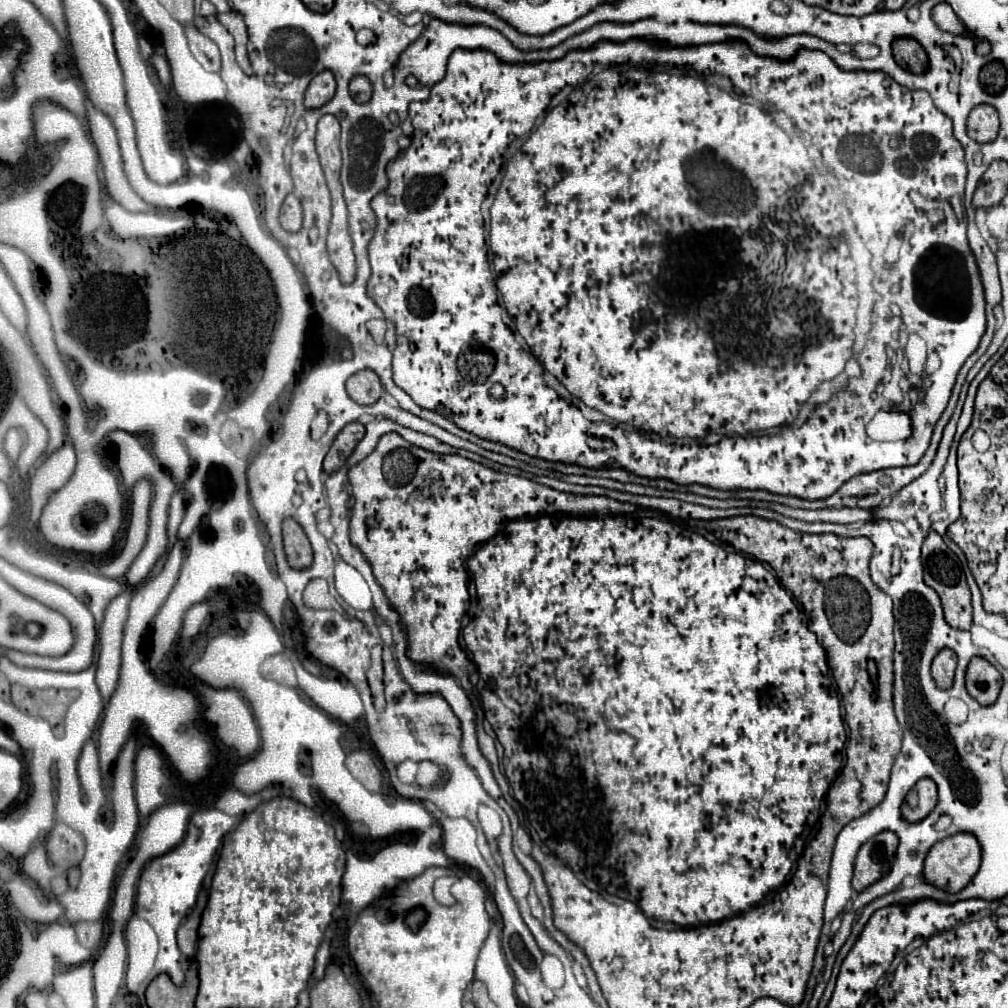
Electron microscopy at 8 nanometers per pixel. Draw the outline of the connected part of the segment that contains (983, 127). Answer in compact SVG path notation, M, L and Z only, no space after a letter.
M977 105L967 119L967 135L977 143L989 143L999 133L999 117L991 105Z

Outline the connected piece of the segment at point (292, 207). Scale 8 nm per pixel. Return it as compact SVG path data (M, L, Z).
M287 195L281 207L281 227L285 231L299 231L301 229L301 221L303 221L303 209L301 209L301 201L295 195Z

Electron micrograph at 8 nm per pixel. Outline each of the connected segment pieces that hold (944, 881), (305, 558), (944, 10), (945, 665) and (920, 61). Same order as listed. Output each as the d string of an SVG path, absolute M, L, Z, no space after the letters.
M971 833L951 835L931 847L925 857L923 877L927 883L947 891L961 891L977 873L981 847Z
M295 519L283 521L283 541L285 541L287 561L293 569L305 569L311 565L313 551L309 545L309 539Z
M939 3L933 9L933 21L941 31L947 31L947 33L953 33L953 35L963 35L963 37L971 35L967 31L967 27L963 25L963 21L955 15L951 5L947 5L947 3Z
M951 649L939 651L939 655L933 659L933 665L931 665L931 675L937 687L949 689L953 685L955 667L957 667L957 655Z
M897 39L893 43L893 55L899 67L911 73L925 73L929 59L925 49L915 39Z

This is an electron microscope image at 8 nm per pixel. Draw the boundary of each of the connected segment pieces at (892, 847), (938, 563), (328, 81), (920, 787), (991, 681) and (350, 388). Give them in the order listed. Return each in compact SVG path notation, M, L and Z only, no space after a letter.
M881 831L871 837L857 853L855 873L853 873L853 889L863 891L873 885L881 877L887 875L897 851L897 835L893 831Z
M933 529L929 531L925 543L923 543L923 569L925 569L925 583L937 591L941 597L941 605L945 611L945 621L955 627L967 631L971 627L971 591L965 581L965 573L961 569L961 563L957 555L943 543L941 535L937 535Z
M331 71L319 73L307 87L305 91L305 107L307 109L317 109L329 103L335 95L335 77Z
M921 779L917 781L915 785L917 793L919 793L919 805L915 809L909 809L909 807L901 807L901 817L907 821L907 823L917 823L921 819L925 819L933 807L937 805L937 785L931 781L931 779Z
M973 657L967 669L967 691L981 705L993 705L999 697L1003 677L985 659Z
M363 369L347 379L347 393L351 395L351 399L355 399L355 403L371 405L381 399L385 391L379 377L371 369Z

